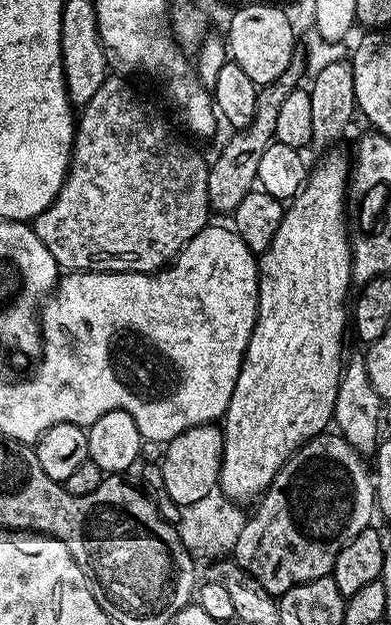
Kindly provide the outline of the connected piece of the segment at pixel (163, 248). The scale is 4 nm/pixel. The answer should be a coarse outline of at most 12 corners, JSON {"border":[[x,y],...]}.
{"border":[[110,76],[31,225],[65,272],[152,274],[210,163]]}

